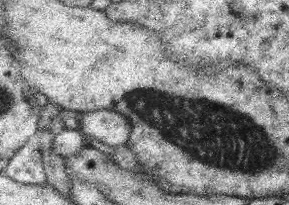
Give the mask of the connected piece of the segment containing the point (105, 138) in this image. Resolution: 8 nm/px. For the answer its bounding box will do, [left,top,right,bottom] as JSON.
[78,108,133,148]

